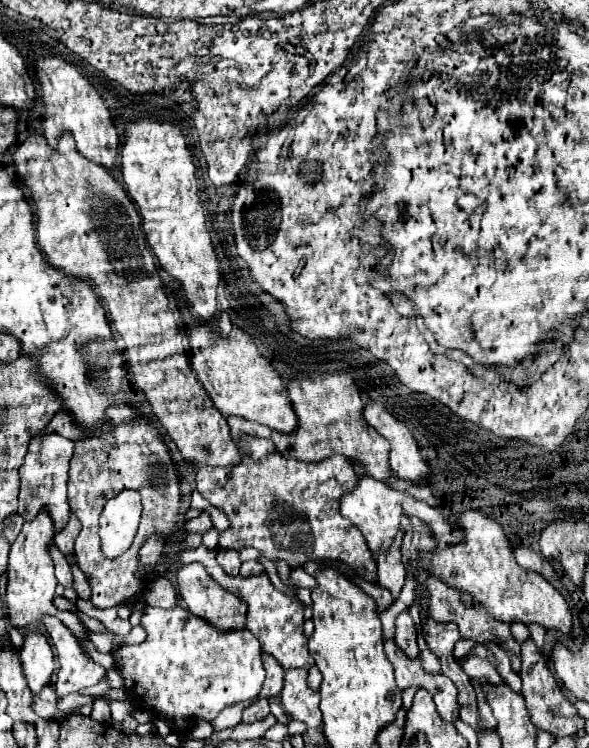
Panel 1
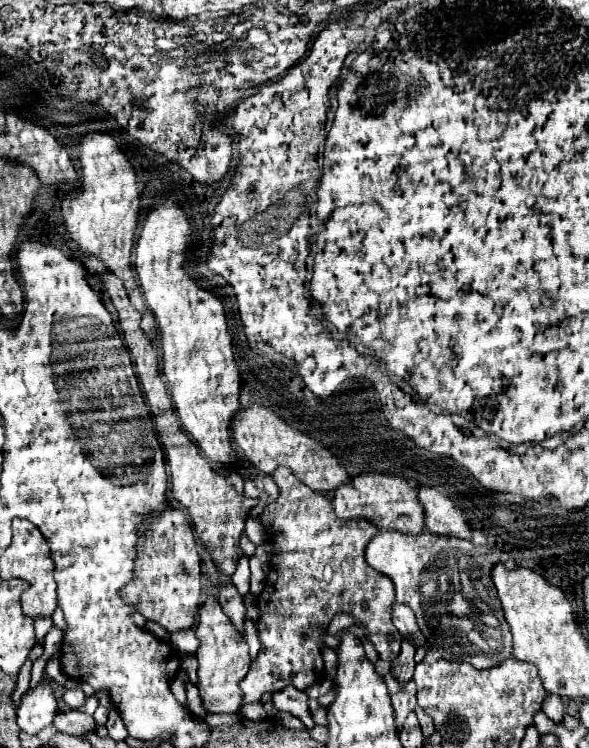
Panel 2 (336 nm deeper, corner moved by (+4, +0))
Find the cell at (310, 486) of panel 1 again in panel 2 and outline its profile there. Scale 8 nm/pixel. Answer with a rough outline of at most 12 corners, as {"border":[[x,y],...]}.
{"border":[[294,478],[260,522],[278,548],[244,702],[324,670],[336,614],[400,654],[378,534]]}

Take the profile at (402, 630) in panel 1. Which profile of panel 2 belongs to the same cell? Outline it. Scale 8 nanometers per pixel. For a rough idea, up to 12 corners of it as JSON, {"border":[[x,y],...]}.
{"border":[[390,674],[384,684],[392,696],[396,728],[416,708],[414,682],[398,684]]}

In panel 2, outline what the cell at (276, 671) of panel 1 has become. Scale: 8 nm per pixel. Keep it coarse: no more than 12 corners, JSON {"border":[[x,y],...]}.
{"border":[[294,686],[274,692],[274,706],[296,716],[308,730],[316,724],[308,696]]}

